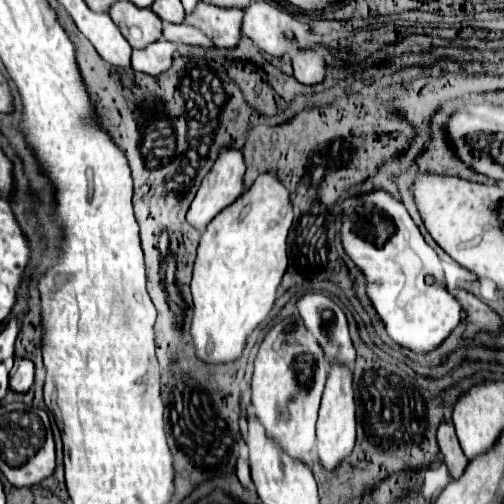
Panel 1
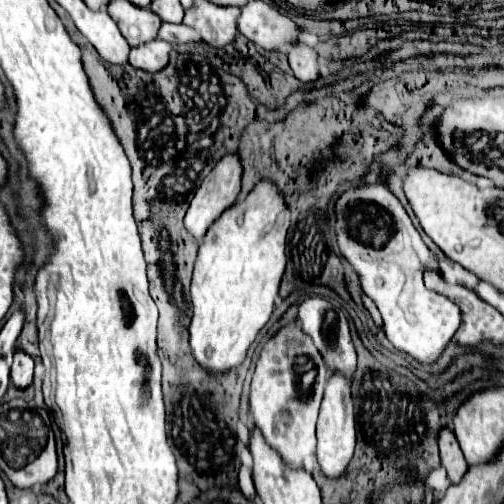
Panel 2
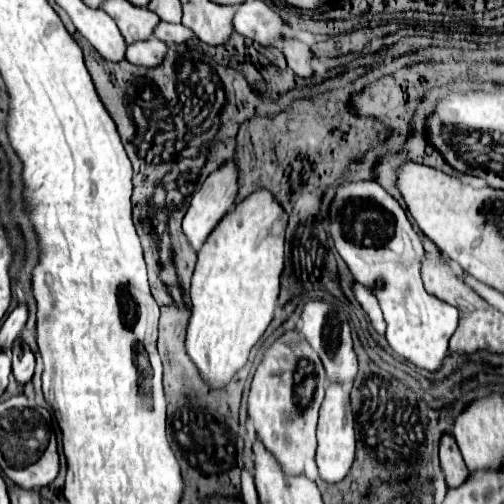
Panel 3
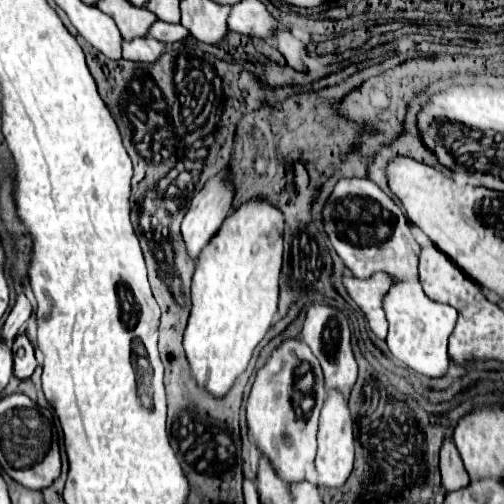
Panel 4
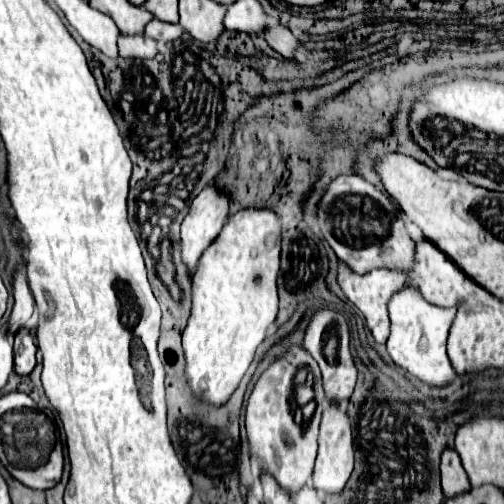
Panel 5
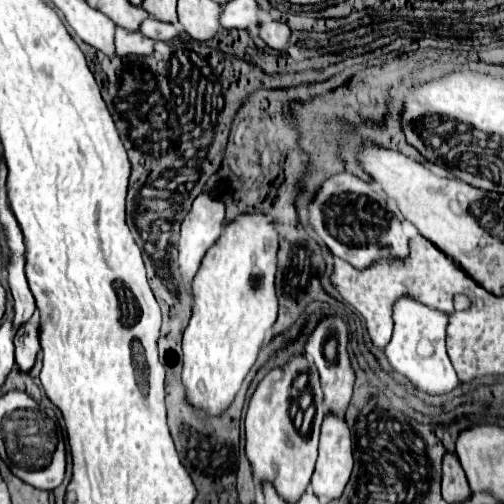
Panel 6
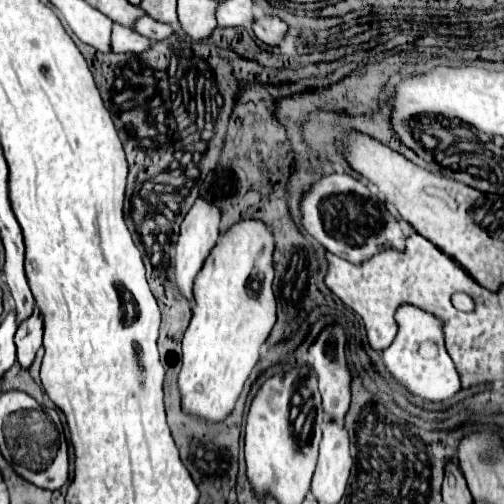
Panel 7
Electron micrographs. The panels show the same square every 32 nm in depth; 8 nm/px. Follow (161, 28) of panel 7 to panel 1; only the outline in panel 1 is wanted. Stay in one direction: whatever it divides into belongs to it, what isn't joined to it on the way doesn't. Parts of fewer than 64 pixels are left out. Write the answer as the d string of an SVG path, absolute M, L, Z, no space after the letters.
M164 24L164 40L176 42L176 44L194 44L202 48L216 48L212 40L204 36L198 28L192 28L190 24Z

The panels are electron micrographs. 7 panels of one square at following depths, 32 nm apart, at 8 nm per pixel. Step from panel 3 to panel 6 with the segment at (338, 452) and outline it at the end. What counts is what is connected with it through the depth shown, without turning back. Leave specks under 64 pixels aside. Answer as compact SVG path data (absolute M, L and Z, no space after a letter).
M328 412L322 420L320 428L320 450L318 450L318 462L312 476L312 490L322 502L328 502L332 498L338 498L344 492L344 486L352 474L354 456L352 456L352 434L346 424L346 418L334 412Z

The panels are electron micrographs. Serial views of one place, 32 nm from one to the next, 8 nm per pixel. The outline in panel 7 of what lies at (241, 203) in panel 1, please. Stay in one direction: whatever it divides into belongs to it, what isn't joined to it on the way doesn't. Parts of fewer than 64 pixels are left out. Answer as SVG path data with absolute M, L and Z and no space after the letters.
M240 220L216 242L202 272L194 280L194 308L190 326L184 332L182 352L184 364L180 372L182 408L196 416L212 422L222 422L234 408L246 378L260 358L260 346L266 342L276 322L276 296L272 290L274 280L274 232L262 220Z

